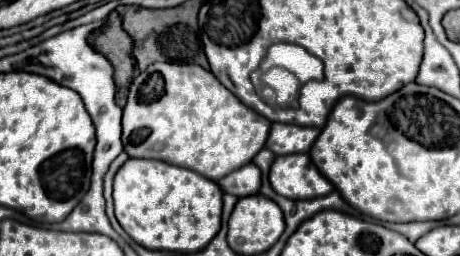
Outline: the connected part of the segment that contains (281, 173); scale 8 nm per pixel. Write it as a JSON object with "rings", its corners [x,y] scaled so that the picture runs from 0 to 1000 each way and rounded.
{"rings":[[[672,602],[602,609],[585,711],[593,742],[628,781],[676,781],[680,766],[711,766],[724,727],[672,625]]]}

